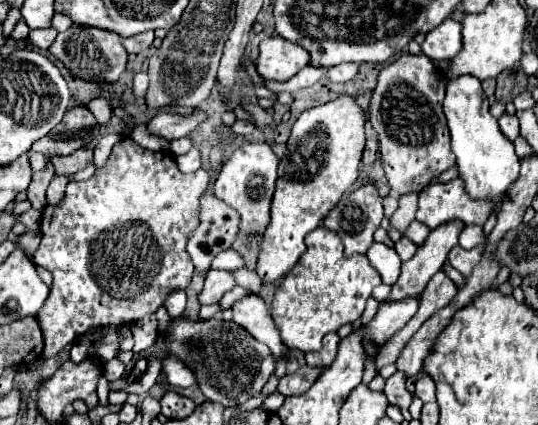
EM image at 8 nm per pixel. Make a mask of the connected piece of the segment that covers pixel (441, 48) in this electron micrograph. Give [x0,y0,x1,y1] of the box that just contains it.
[421,19,461,61]

